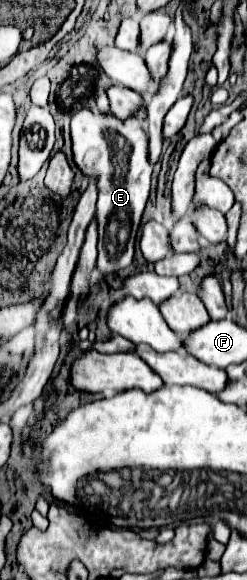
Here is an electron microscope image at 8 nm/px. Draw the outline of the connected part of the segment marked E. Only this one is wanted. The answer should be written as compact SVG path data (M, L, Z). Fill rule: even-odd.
M78 107L72 113L72 151L76 165L90 177L98 179L98 273L100 277L112 275L116 269L126 269L134 261L134 247L138 237L140 219L150 197L152 165L148 163L146 133L140 119L126 121L114 115L92 113L88 107ZM118 143L118 167L114 157L114 145Z

